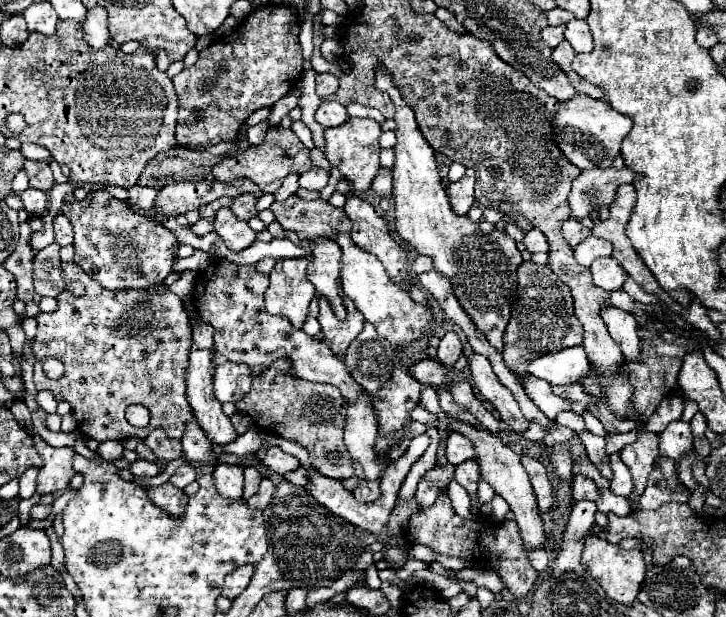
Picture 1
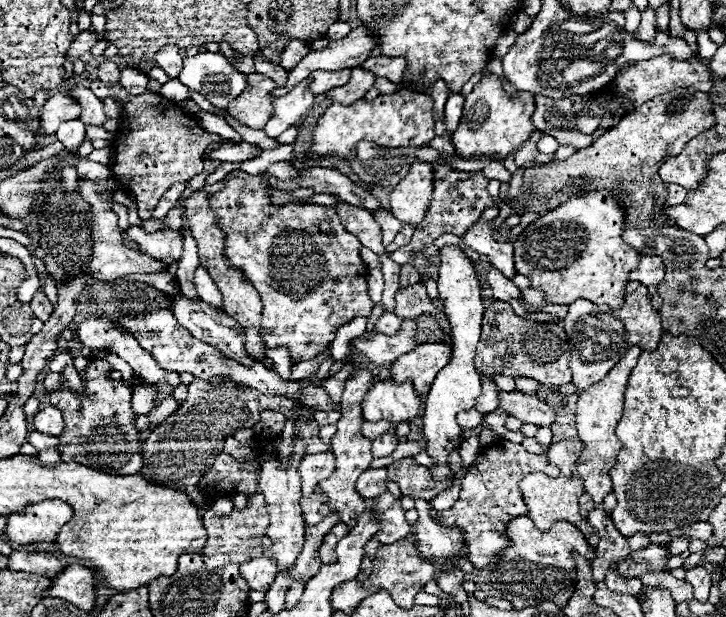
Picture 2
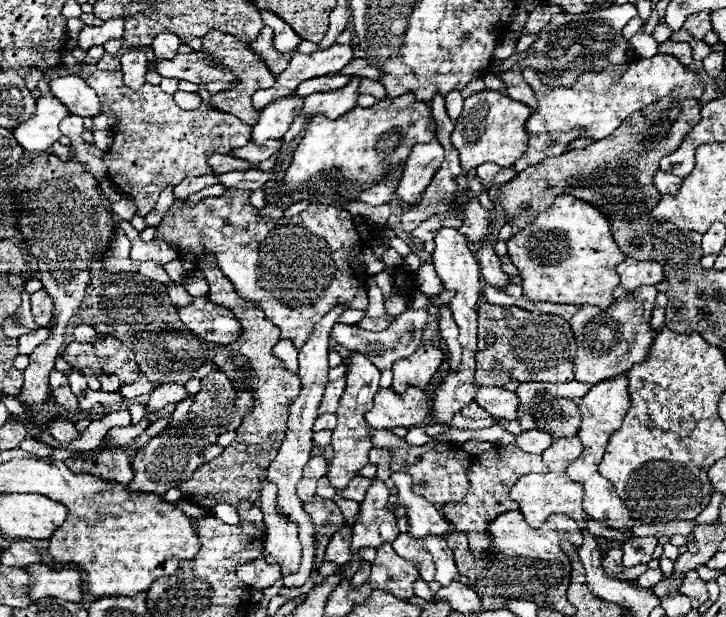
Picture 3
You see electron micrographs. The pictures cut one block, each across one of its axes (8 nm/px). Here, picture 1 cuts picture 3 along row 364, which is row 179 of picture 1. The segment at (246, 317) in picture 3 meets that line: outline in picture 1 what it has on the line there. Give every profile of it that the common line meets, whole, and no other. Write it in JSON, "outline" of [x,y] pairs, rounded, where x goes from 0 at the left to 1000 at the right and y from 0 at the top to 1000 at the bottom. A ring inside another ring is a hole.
{"outline":[[[377,204],[366,214],[366,224],[355,237],[344,237],[328,253],[317,253],[295,269],[295,285],[298,292],[317,295],[325,288],[344,288],[358,301],[358,308],[380,314],[380,308],[388,301],[388,292],[397,282],[419,282],[421,276],[430,272],[427,263],[427,243],[410,227],[410,220],[402,211],[391,211],[388,204]]]}

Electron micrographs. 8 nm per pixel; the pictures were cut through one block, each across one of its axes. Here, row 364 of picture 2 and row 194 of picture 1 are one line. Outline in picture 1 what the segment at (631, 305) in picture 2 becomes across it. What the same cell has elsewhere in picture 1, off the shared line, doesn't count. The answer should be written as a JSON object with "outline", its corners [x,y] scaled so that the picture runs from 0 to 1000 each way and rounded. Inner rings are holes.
{"outline":[[[815,272],[802,276],[793,292],[788,292],[785,308],[785,340],[788,353],[802,357],[807,350],[818,350],[829,337],[843,331],[848,308],[854,298],[868,298],[876,282],[865,272]]]}

